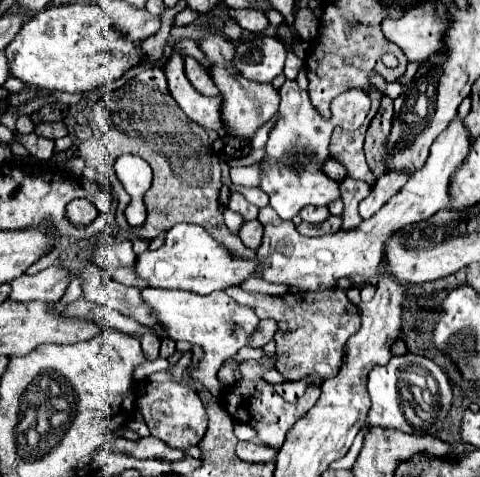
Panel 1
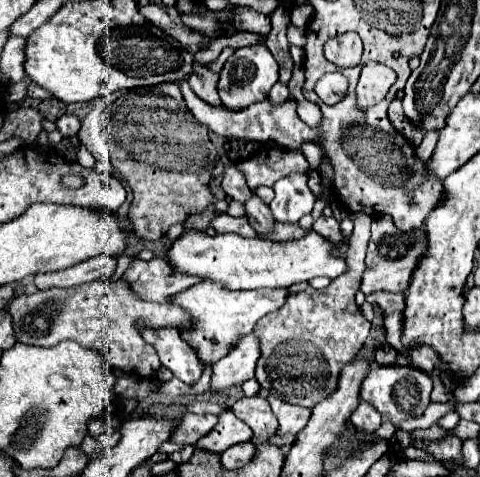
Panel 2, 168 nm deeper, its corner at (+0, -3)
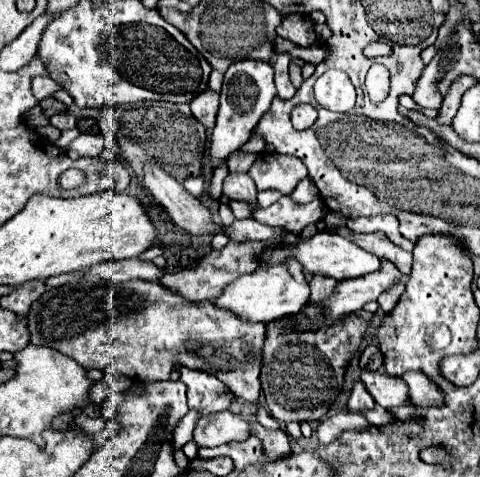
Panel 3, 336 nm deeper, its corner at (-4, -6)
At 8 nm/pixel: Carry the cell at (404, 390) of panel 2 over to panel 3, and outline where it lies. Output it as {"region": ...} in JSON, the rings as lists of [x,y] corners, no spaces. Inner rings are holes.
{"region":[[[362,371],[362,383],[366,385],[374,401],[384,409],[410,403],[408,385],[402,377],[392,377],[382,371]]]}

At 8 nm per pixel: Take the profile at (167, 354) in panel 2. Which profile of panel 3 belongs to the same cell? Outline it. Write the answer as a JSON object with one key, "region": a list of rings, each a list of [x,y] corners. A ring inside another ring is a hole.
{"region":[[[174,363],[174,369],[180,373],[182,383],[188,385],[188,407],[200,409],[202,417],[212,411],[224,411],[230,407],[234,395],[216,375],[208,375],[200,369],[190,369],[182,363]]]}

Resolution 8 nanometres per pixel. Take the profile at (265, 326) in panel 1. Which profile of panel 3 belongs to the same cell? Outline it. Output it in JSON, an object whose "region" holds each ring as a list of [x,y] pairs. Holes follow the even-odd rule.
{"region":[[[190,409],[182,419],[180,419],[180,423],[176,425],[176,429],[174,429],[174,433],[172,433],[172,449],[176,451],[176,449],[182,449],[188,441],[192,441],[192,431],[194,431],[194,427],[196,427],[196,421],[198,421],[198,417],[200,415],[196,415],[196,413],[200,413],[198,409]]]}

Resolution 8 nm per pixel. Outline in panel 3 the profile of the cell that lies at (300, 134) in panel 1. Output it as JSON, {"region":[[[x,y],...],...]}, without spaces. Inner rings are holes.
{"region":[[[282,195],[274,205],[268,209],[256,209],[254,219],[266,225],[278,225],[284,227],[296,235],[308,225],[308,223],[318,223],[326,215],[326,205],[316,199],[310,203],[296,203],[290,195]]]}

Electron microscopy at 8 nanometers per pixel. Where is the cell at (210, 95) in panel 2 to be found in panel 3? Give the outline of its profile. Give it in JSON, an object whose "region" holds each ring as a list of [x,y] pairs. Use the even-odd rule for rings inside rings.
{"region":[[[212,89],[202,91],[200,95],[196,95],[196,99],[190,101],[192,107],[192,115],[206,127],[212,129],[214,121],[216,121],[216,113],[218,113],[218,99],[220,95]]]}

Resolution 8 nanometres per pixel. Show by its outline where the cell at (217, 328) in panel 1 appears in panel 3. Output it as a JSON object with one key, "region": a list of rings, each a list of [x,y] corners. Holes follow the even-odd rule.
{"region":[[[272,267],[268,271],[256,269],[250,275],[240,275],[236,281],[228,283],[222,293],[214,299],[214,305],[234,313],[236,317],[244,319],[246,323],[268,323],[276,317],[298,313],[308,303],[308,285],[300,285],[288,273],[288,267]]]}

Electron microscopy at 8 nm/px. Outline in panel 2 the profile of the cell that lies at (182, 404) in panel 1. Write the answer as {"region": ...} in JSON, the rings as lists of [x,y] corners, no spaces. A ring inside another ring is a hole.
{"region":[[[180,412],[180,424],[176,432],[172,434],[170,442],[182,444],[182,446],[194,446],[202,436],[206,436],[214,426],[216,426],[218,416],[216,414],[190,414],[190,412]]]}

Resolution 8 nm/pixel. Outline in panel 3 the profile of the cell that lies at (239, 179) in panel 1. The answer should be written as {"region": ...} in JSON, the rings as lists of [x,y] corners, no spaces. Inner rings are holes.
{"region":[[[260,153],[252,163],[248,175],[254,179],[258,191],[276,189],[288,195],[296,189],[298,181],[308,175],[308,169],[294,155]]]}

